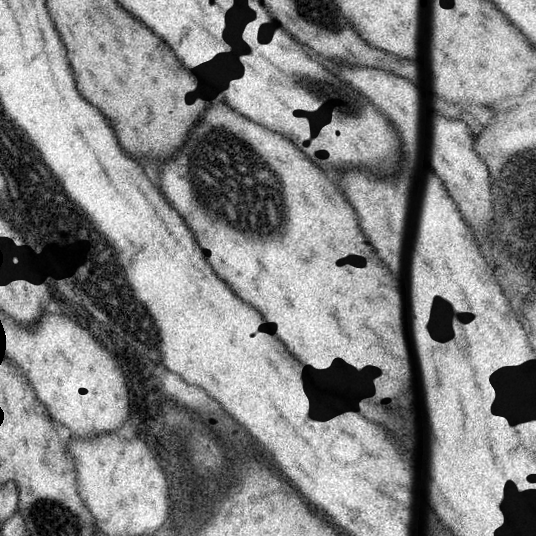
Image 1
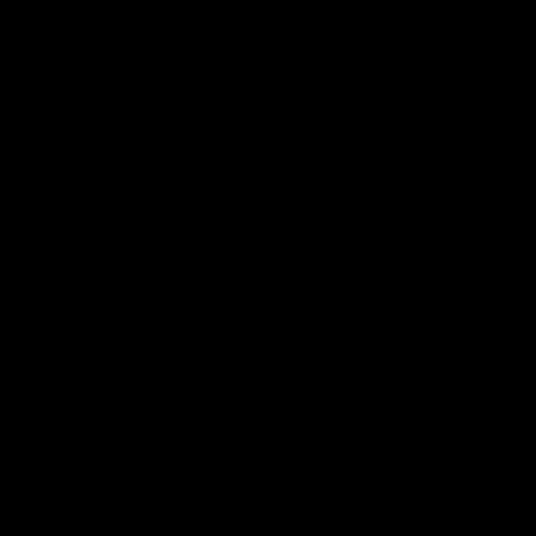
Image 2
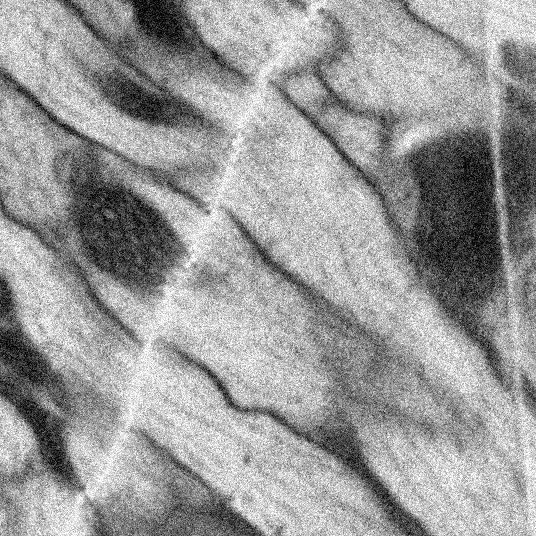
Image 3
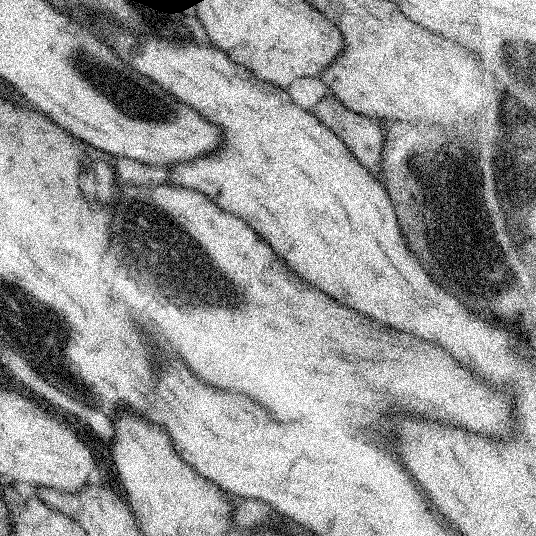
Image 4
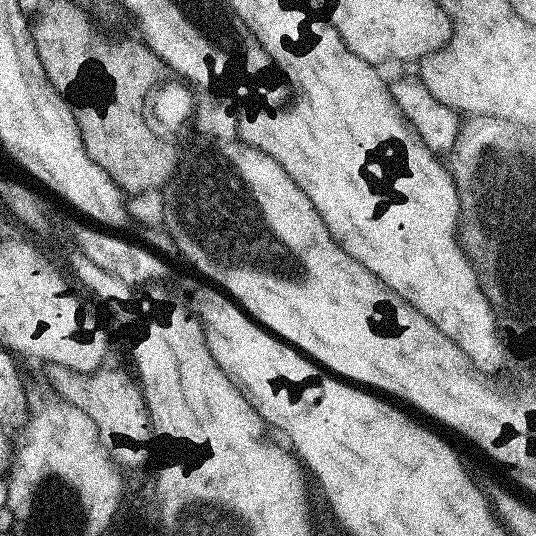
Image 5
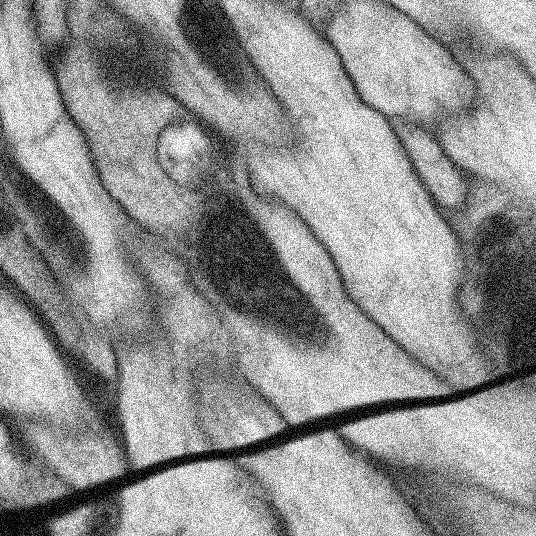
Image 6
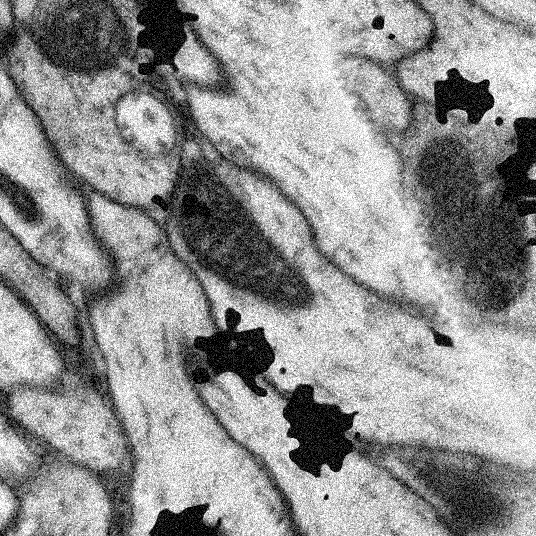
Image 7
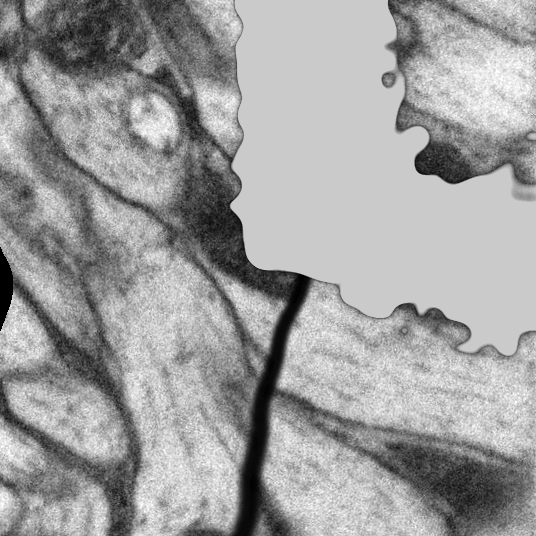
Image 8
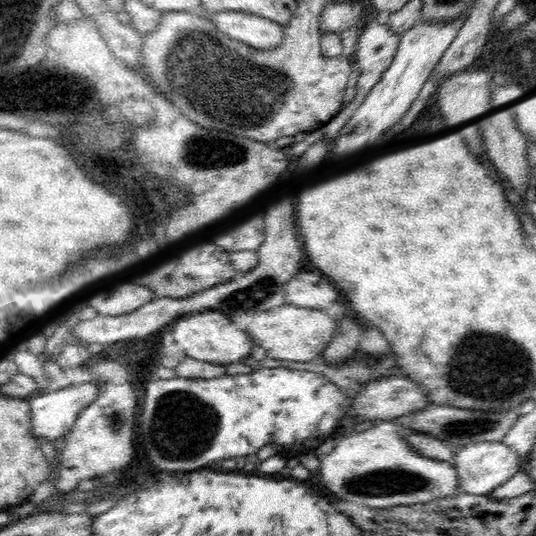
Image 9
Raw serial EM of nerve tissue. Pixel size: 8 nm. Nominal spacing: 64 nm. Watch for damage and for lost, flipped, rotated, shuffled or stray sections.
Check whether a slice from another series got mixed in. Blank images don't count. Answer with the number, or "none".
9

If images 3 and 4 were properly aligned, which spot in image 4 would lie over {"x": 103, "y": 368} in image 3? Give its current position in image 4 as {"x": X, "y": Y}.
{"x": 155, "y": 395}

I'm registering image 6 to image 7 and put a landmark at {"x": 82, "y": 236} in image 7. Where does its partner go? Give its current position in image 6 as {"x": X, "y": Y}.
{"x": 109, "y": 260}

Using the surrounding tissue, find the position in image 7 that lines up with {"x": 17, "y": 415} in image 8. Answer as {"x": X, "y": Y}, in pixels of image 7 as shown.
{"x": 21, "y": 420}

